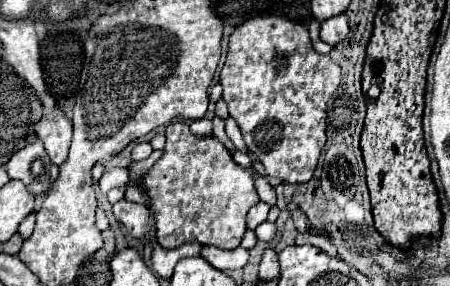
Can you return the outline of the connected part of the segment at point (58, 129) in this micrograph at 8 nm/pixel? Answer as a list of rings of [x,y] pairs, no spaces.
[[[54,110],[54,112],[48,112],[34,128],[50,160],[56,166],[64,164],[72,142],[72,124],[68,122],[68,118],[60,110]]]

